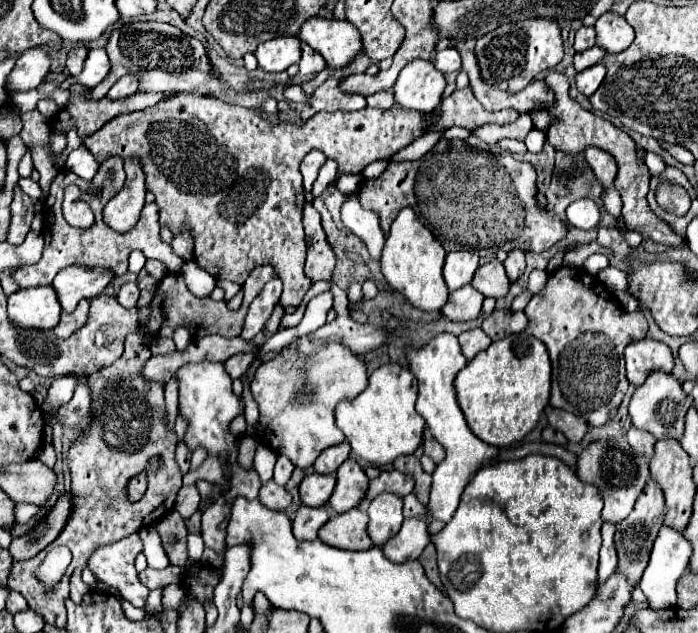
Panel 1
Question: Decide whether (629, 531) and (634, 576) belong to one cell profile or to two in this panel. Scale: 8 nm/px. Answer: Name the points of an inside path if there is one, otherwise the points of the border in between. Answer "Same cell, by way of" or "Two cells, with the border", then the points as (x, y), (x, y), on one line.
Same cell, by way of (629, 555)

